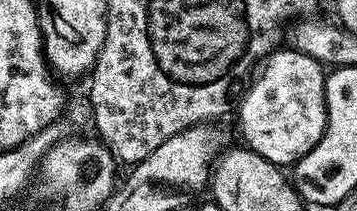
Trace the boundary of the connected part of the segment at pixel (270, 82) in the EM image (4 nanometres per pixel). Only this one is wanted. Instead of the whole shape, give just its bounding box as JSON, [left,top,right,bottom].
[238,52,328,167]

